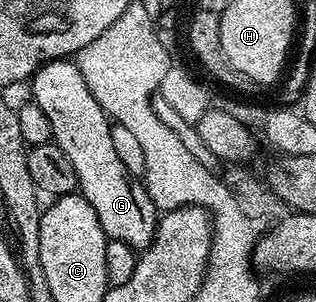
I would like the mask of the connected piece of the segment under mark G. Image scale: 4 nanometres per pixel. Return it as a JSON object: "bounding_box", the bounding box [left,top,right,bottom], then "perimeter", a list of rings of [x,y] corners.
{"bounding_box":[30,60,158,251],"perimeter":[[[75,60],[48,61],[32,74],[30,84],[31,100],[36,101],[42,111],[46,111],[46,119],[50,119],[52,128],[52,141],[66,155],[66,159],[70,159],[76,172],[78,192],[86,199],[86,203],[90,203],[90,207],[94,207],[94,215],[98,215],[98,223],[102,223],[104,236],[113,241],[124,241],[137,251],[147,249],[155,239],[158,220],[156,204],[144,190],[143,180],[132,177],[126,167],[122,167],[122,159],[118,159],[118,151],[114,151],[114,139],[110,139],[110,118],[98,99],[90,95],[90,87],[86,87],[86,79],[82,79],[82,71],[76,66]]]}

